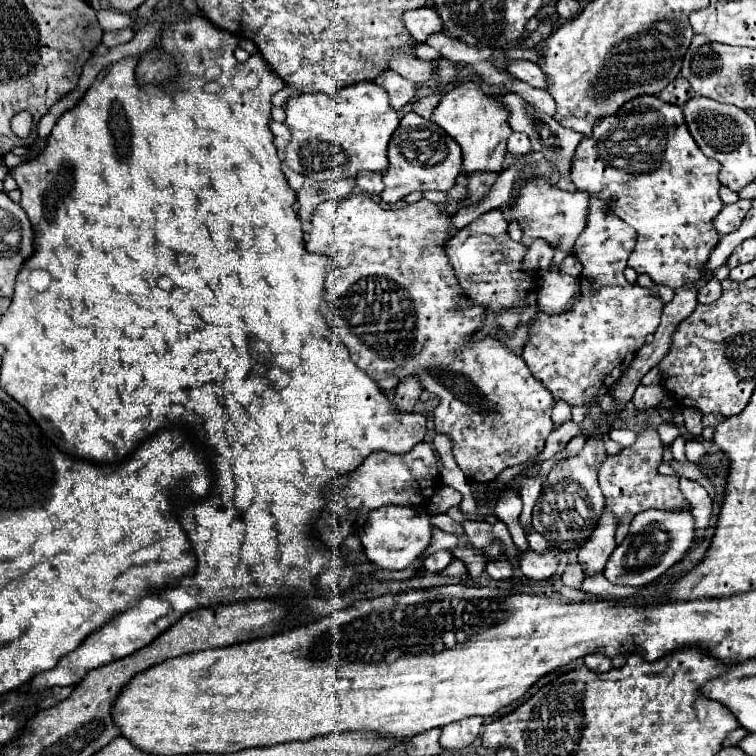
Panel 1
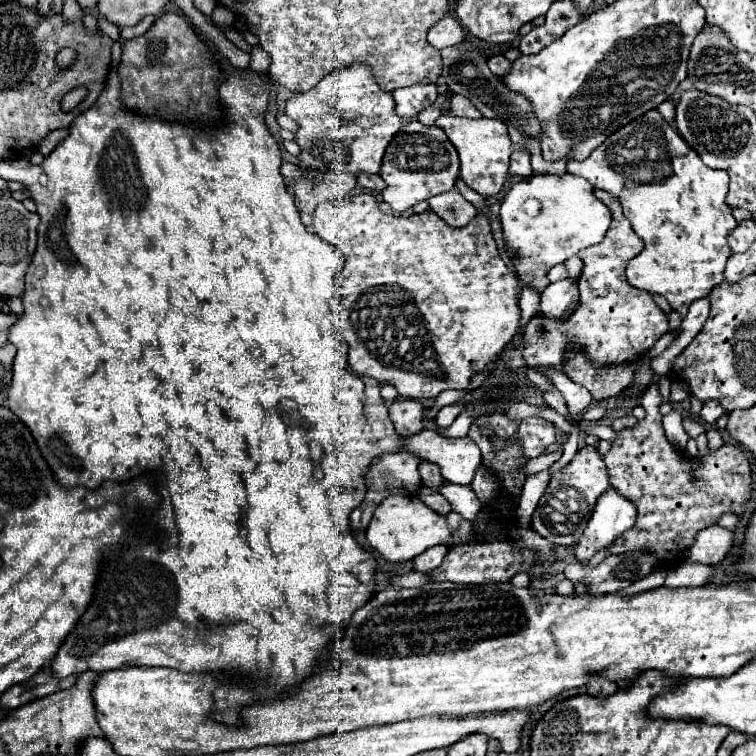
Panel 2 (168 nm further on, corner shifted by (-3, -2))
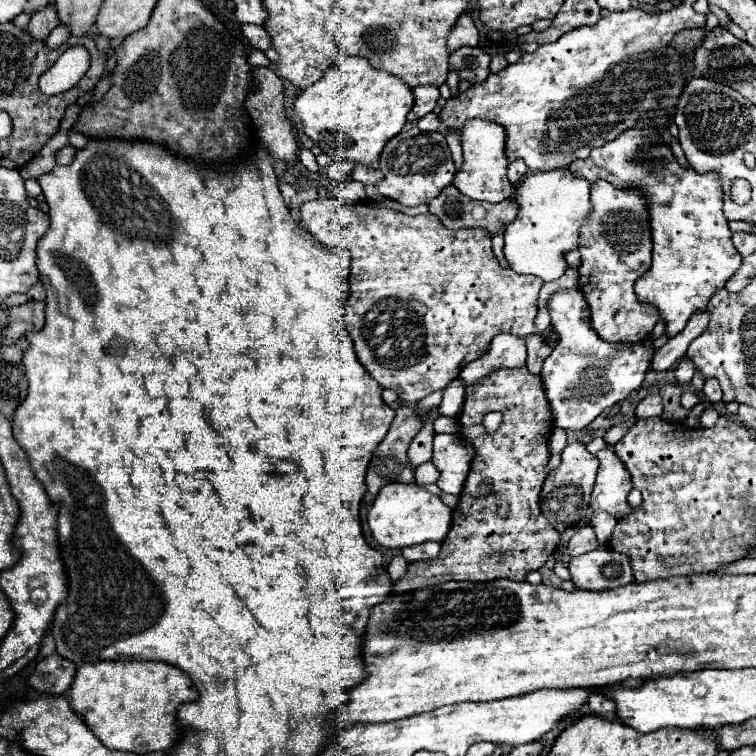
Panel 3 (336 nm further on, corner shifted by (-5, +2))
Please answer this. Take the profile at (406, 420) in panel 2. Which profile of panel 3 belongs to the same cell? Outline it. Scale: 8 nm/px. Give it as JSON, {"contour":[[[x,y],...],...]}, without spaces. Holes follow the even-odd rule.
{"contour":[[[399,405],[397,407],[397,415],[389,427],[387,437],[381,441],[381,445],[377,447],[377,453],[373,455],[369,469],[367,469],[367,491],[369,497],[375,497],[379,493],[379,489],[387,483],[415,483],[415,471],[413,467],[407,463],[407,445],[409,441],[415,437],[417,429],[421,429],[421,417],[419,413],[409,407],[409,405]]]}

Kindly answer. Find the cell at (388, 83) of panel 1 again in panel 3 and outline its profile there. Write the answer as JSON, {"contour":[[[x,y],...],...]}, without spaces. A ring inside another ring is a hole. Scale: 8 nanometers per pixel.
{"contour":[[[419,85],[419,87],[411,89],[411,91],[413,91],[413,97],[415,97],[415,105],[413,105],[413,109],[409,111],[407,119],[409,119],[409,121],[417,121],[417,119],[421,119],[423,115],[427,115],[427,113],[433,111],[433,107],[435,107],[435,103],[437,103],[437,99],[439,99],[439,89],[437,89],[437,87]]]}

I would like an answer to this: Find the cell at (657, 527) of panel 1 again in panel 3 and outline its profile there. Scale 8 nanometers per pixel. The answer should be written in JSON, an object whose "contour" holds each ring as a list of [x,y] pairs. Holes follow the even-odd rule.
{"contour":[[[595,549],[569,561],[571,581],[579,589],[605,591],[633,583],[631,559],[611,549]]]}

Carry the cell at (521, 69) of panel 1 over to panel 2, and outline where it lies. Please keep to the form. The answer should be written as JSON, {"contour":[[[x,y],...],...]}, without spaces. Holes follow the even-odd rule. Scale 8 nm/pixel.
{"contour":[[[493,55],[493,57],[489,59],[489,69],[491,69],[491,73],[495,73],[497,77],[503,77],[503,75],[509,71],[509,67],[511,67],[511,61],[505,59],[503,55]]]}

